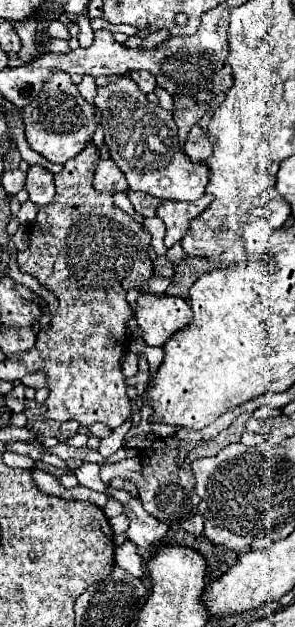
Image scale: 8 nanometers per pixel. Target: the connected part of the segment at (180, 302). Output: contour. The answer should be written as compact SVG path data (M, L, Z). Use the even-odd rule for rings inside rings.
M141 294L135 304L135 322L147 346L163 346L171 338L171 334L179 332L179 328L185 328L191 322L191 316L193 312L187 300L167 294Z

